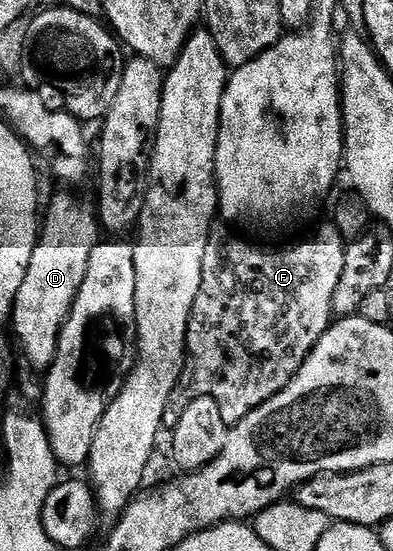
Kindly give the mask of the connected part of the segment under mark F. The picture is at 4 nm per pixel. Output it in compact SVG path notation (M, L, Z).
M224 222L213 223L208 229L206 254L202 258L202 286L198 290L198 298L194 298L194 310L188 323L184 375L168 400L168 418L179 417L190 402L209 396L218 402L224 421L230 426L237 424L291 382L314 350L318 338L322 338L328 325L333 323L334 290L338 286L338 278L342 278L346 247L346 241L335 223L328 222L325 228L318 229L313 240L304 240L281 252L255 248L232 236L231 230Z

